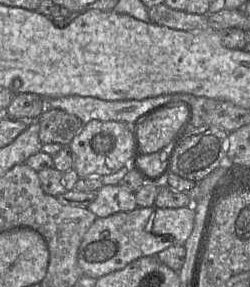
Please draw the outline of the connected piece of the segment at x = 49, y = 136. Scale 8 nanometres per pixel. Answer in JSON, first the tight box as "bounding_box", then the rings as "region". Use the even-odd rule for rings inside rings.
{"bounding_box":[37,108,84,146],"region":[[[46,108],[37,122],[42,145],[59,143],[63,146],[69,146],[84,126],[78,117],[54,108]]]}

